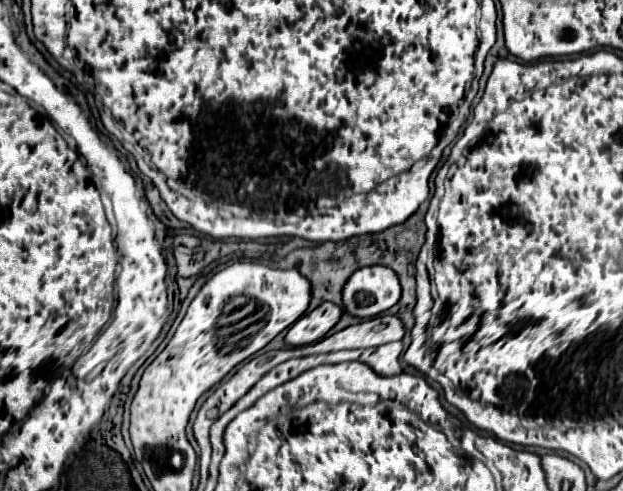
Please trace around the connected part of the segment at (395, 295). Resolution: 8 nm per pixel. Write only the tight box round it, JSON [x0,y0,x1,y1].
[343,265,401,319]

